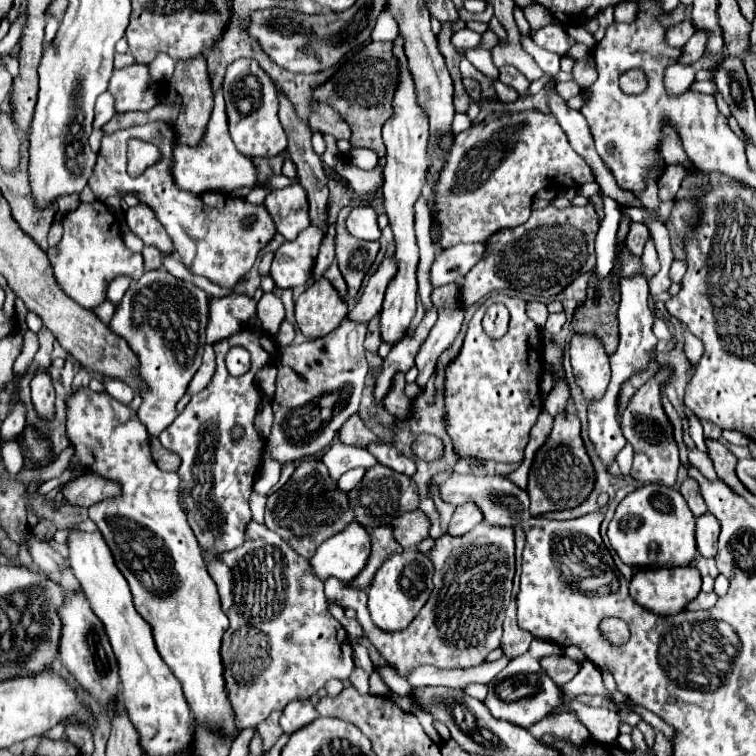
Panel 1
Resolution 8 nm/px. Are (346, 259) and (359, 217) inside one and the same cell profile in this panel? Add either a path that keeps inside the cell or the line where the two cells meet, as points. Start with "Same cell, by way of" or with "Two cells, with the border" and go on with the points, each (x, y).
Two cells, with the border (347, 229), (347, 231), (357, 239), (362, 239), (365, 241), (379, 240)

